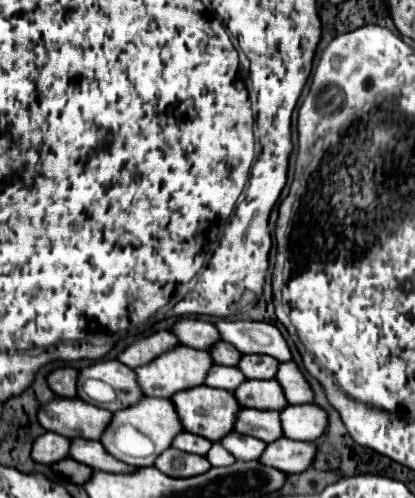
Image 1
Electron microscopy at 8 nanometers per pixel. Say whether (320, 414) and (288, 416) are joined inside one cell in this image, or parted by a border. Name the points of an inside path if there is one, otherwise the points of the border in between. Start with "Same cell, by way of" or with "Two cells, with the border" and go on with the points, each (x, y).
Same cell, by way of (304, 418)

